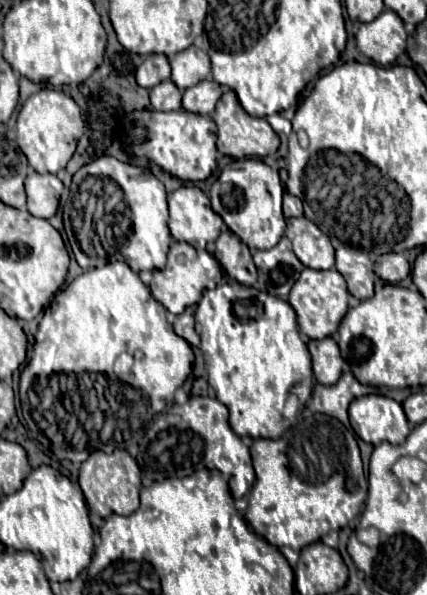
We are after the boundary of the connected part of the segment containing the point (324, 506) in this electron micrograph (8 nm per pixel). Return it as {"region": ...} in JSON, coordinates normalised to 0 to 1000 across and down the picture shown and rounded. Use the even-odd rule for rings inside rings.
{"region":[[[735,694],[726,708],[698,704],[656,738],[600,738],[585,751],[585,765],[600,792],[600,812],[581,832],[576,876],[642,919],[674,916],[689,926],[703,926],[721,913],[749,909],[768,892],[810,886],[852,852],[862,808],[852,802],[838,741],[829,724],[782,701]]]}

